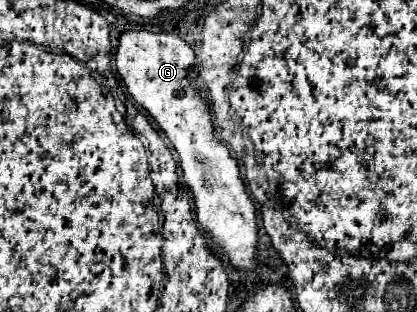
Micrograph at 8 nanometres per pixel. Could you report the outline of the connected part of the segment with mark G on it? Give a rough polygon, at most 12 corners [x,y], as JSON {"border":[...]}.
{"border":[[176,33],[120,35],[118,73],[174,145],[198,223],[236,269],[256,209]]}

